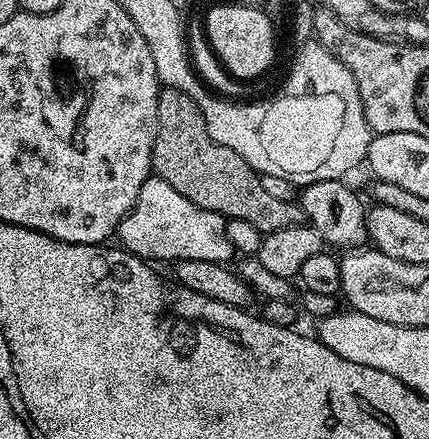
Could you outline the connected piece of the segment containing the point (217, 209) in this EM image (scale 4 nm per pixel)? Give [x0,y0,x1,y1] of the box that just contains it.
[152,88,307,236]

